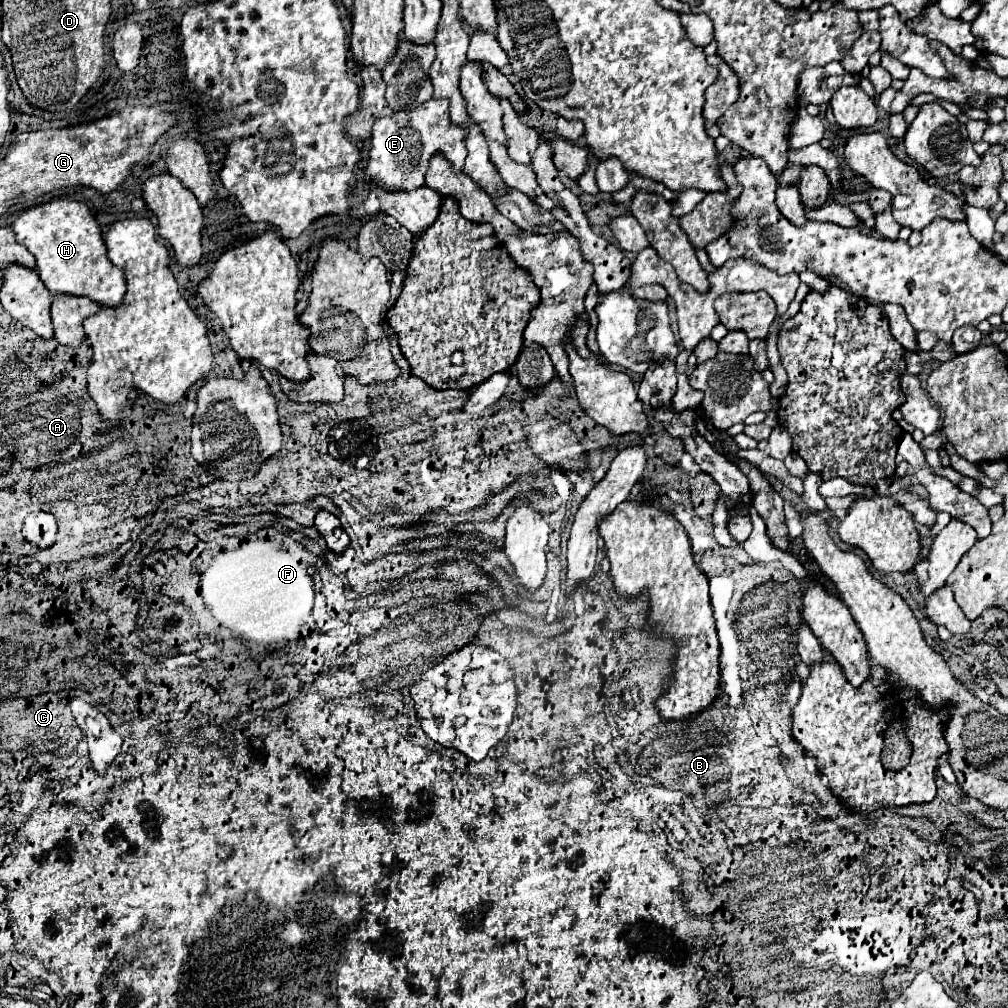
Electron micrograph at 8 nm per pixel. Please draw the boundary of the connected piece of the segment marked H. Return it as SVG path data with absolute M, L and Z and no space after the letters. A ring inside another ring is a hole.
M52 200L22 212L12 226L16 240L24 244L36 258L38 276L52 294L86 296L102 306L118 308L126 294L124 272L106 256L106 244L100 224L88 206L76 200Z

